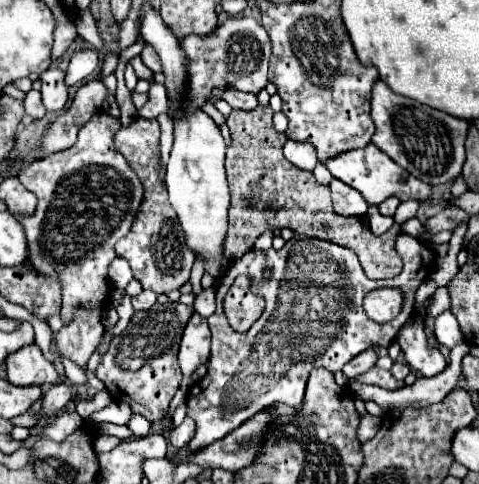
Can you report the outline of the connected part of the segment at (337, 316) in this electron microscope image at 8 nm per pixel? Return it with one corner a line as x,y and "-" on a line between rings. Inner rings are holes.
294,233
294,237
290,241
286,241
286,245
280,251
274,251
274,249
248,251
244,257
230,261
228,263
230,267
226,269
224,277
218,279
216,311
214,311
214,315
208,317
208,325
212,331
212,351
210,351
210,359
206,363
208,373
206,373
206,377
202,377
198,383
192,385
192,389
188,391
188,399
186,399
186,415
196,421
196,435
188,443
186,449
198,451
198,449
226,437
232,429
240,427
248,417
254,417
258,411
262,411
266,405
270,405
274,401
280,401
290,407
298,407
302,403
306,381
308,381
312,369
324,367
324,369
336,373
344,367
344,363
348,363
358,353
370,349
374,343
388,347
396,339
396,333
400,331
400,327
412,317
414,293
416,293
418,285
432,275
434,265
436,265
434,249
428,243
418,241
416,237
400,233
396,247
404,261
404,269
394,279
384,279
384,281
370,281
368,277
364,277
358,257
350,249
340,247
336,243
320,241
320,239
300,237
300,233
-
266,267
272,269
272,279
268,283
260,283
262,271
-
242,273
250,275
250,289
254,291
254,295
260,295
266,301
266,307
264,307
260,319
246,333
234,331
228,325
224,309
222,309
222,299
224,299
226,291
230,289
234,279
-
378,287
398,287
404,291
404,307
402,307
400,315
388,323
372,321
362,307
364,297
372,289
378,289

